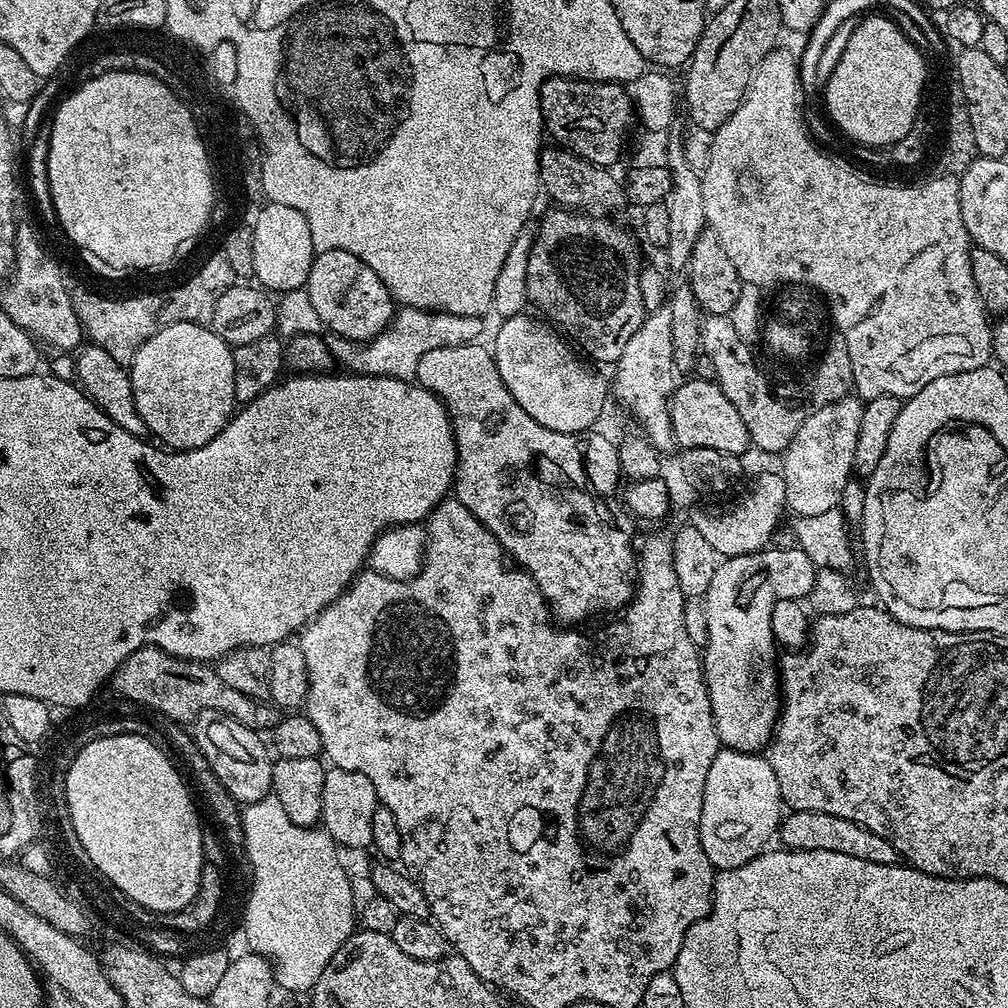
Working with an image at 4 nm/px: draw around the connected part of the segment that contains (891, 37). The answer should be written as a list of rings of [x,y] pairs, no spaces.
[[[869,15],[869,20],[861,19],[856,25],[854,34],[850,34],[850,42],[846,42],[846,50],[842,58],[838,58],[838,66],[834,66],[834,74],[826,81],[828,88],[824,92],[824,100],[828,103],[827,115],[837,129],[839,127],[852,140],[869,140],[872,144],[888,146],[902,137],[902,130],[912,119],[916,94],[916,83],[920,81],[922,69],[918,57],[913,53],[916,45],[907,40],[904,33],[895,32],[887,15]]]

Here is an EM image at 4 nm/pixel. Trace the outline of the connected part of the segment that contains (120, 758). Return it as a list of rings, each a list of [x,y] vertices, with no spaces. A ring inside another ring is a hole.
[[[129,735],[116,737],[100,737],[96,741],[90,742],[83,749],[81,749],[80,752],[77,753],[76,757],[71,761],[71,764],[68,767],[68,771],[64,775],[65,802],[67,804],[69,818],[72,820],[73,830],[77,834],[78,842],[80,842],[82,846],[85,848],[85,852],[89,856],[89,860],[92,863],[92,868],[95,869],[95,871],[100,871],[101,874],[104,875],[103,879],[107,881],[107,883],[111,884],[113,888],[118,889],[119,892],[123,894],[123,896],[128,896],[130,899],[132,899],[134,902],[138,902],[144,908],[149,908],[151,912],[158,912],[161,914],[165,912],[181,912],[182,909],[186,907],[186,905],[192,903],[192,900],[196,896],[198,886],[200,885],[200,871],[204,869],[206,863],[206,857],[204,855],[203,850],[203,840],[205,833],[202,831],[202,829],[200,830],[200,820],[198,817],[196,817],[196,815],[198,814],[197,805],[194,804],[191,807],[188,807],[188,805],[186,805],[186,797],[184,796],[184,793],[189,789],[189,787],[186,785],[186,782],[183,782],[183,780],[180,777],[172,774],[172,768],[170,765],[156,764],[156,752],[152,748],[154,747],[150,746],[148,740],[131,738]]]

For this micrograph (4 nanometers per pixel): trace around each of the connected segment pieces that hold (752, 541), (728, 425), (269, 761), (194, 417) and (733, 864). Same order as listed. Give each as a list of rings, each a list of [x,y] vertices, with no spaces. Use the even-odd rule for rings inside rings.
[[[774,470],[774,472],[762,473],[753,482],[752,489],[737,504],[732,504],[729,508],[724,509],[696,508],[690,516],[690,522],[705,536],[706,542],[714,546],[717,556],[727,558],[754,554],[769,547],[773,543],[776,530],[781,527],[786,509],[785,483],[781,473]]]
[[[688,378],[684,385],[677,387],[670,397],[672,409],[672,435],[681,449],[705,447],[724,451],[728,455],[743,457],[750,448],[750,437],[746,422],[742,422],[738,410],[726,394],[722,394],[720,385],[711,380]]]
[[[205,708],[191,721],[190,731],[198,750],[206,758],[210,770],[222,782],[237,804],[247,806],[269,796],[272,790],[273,753],[257,729],[246,726],[230,714]]]
[[[182,322],[174,326],[166,326],[158,334],[154,334],[154,338],[150,338],[138,350],[138,354],[132,360],[130,365],[130,375],[132,378],[132,389],[134,390],[134,402],[138,406],[138,414],[142,414],[142,422],[145,429],[149,433],[153,432],[157,436],[155,439],[161,445],[167,446],[172,450],[181,452],[189,452],[198,446],[206,446],[206,442],[210,442],[220,431],[228,425],[228,421],[234,415],[234,409],[237,407],[234,398],[234,358],[232,357],[232,348],[222,338],[218,338],[218,334],[214,334],[211,327],[203,324],[191,324],[190,322]]]
[[[721,747],[710,762],[710,774],[706,774],[700,819],[702,850],[706,850],[713,869],[737,868],[765,851],[780,827],[780,808],[778,778],[774,778],[767,755]]]

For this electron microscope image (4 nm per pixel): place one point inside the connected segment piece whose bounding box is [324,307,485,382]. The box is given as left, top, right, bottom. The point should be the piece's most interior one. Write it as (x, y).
(394, 352)

